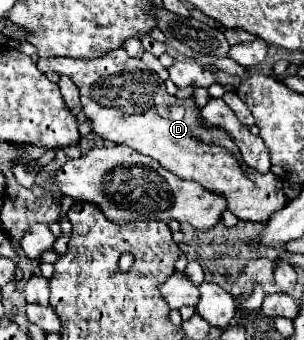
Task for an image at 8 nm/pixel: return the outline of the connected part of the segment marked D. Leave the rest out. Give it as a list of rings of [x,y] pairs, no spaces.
[[[124,48],[100,58],[40,58],[38,70],[54,70],[72,78],[80,88],[86,118],[92,120],[94,132],[104,140],[126,144],[158,160],[168,172],[184,180],[196,180],[204,188],[224,194],[228,208],[240,220],[266,222],[272,212],[288,202],[280,178],[272,172],[260,174],[244,166],[236,142],[232,142],[220,126],[204,126],[204,122],[200,122],[200,106],[192,96],[170,96],[164,82],[160,84],[158,74],[146,72],[146,64],[140,58],[130,58]]]

